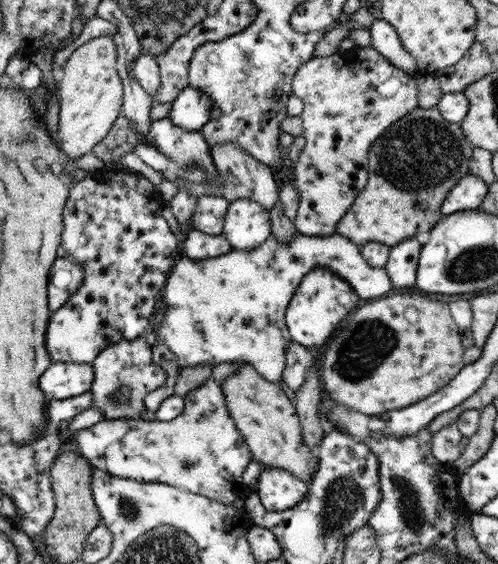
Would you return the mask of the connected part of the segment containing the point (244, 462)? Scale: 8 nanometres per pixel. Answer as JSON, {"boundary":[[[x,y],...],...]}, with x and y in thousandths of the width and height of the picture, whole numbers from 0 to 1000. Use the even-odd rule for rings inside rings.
{"boundary":[[[464,640],[430,647],[422,668],[367,706],[367,730],[341,746],[297,746],[287,741],[225,741],[199,746],[185,755],[157,762],[147,782],[161,793],[161,803],[177,812],[181,823],[213,839],[249,849],[289,856],[329,856],[418,881],[424,888],[466,897],[470,888],[492,888],[504,881],[506,869],[490,856],[488,839],[508,814],[482,762],[458,730],[454,702],[446,695],[446,679],[470,665],[490,642]]]}

